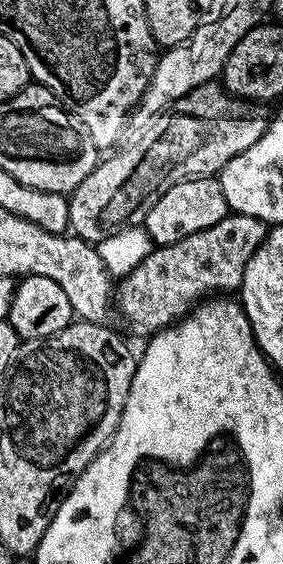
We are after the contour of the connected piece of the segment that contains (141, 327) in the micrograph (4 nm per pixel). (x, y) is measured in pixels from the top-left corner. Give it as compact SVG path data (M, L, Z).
M230 213L223 221L203 229L199 233L191 233L174 243L154 246L131 273L120 276L115 287L115 311L121 314L125 327L133 335L152 337L165 327L171 327L179 319L185 318L198 303L206 297L216 296L218 293L233 293L238 290L243 281L243 273L247 269L247 261L259 249L265 239L267 225L259 221L259 217L247 217Z

